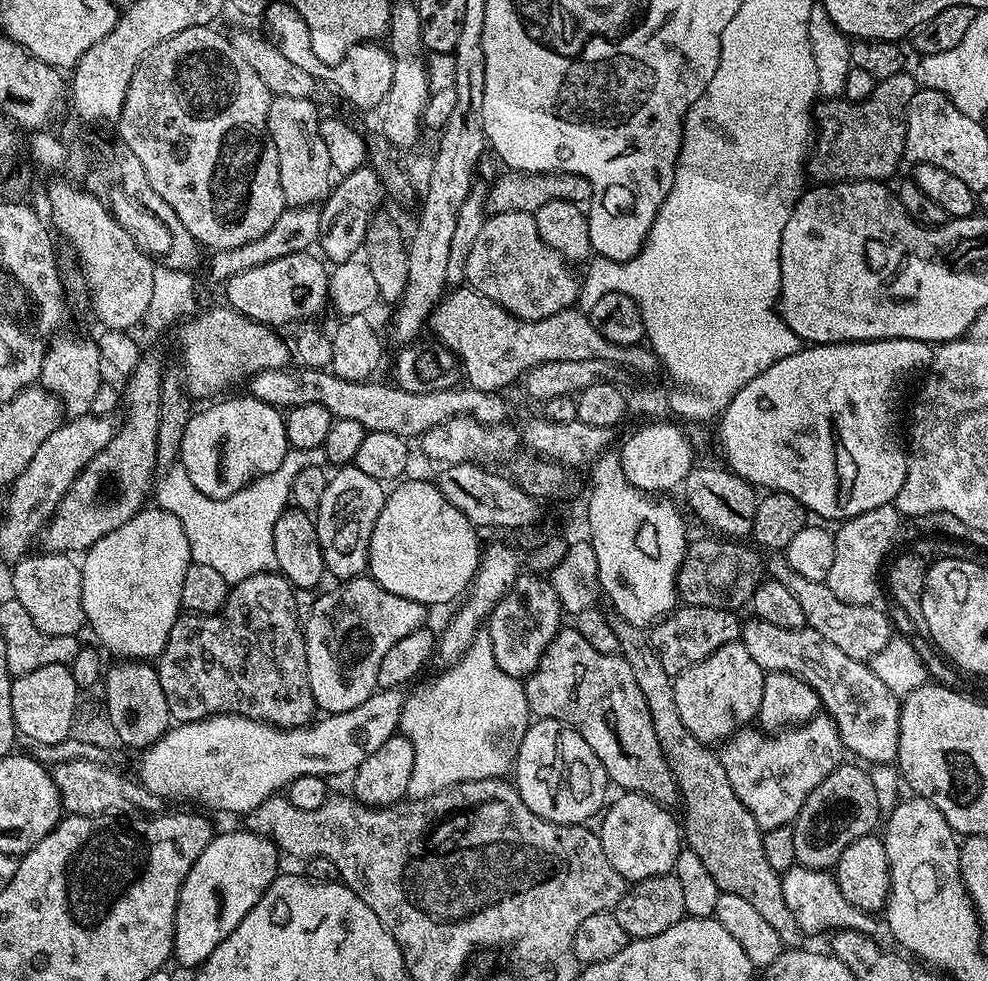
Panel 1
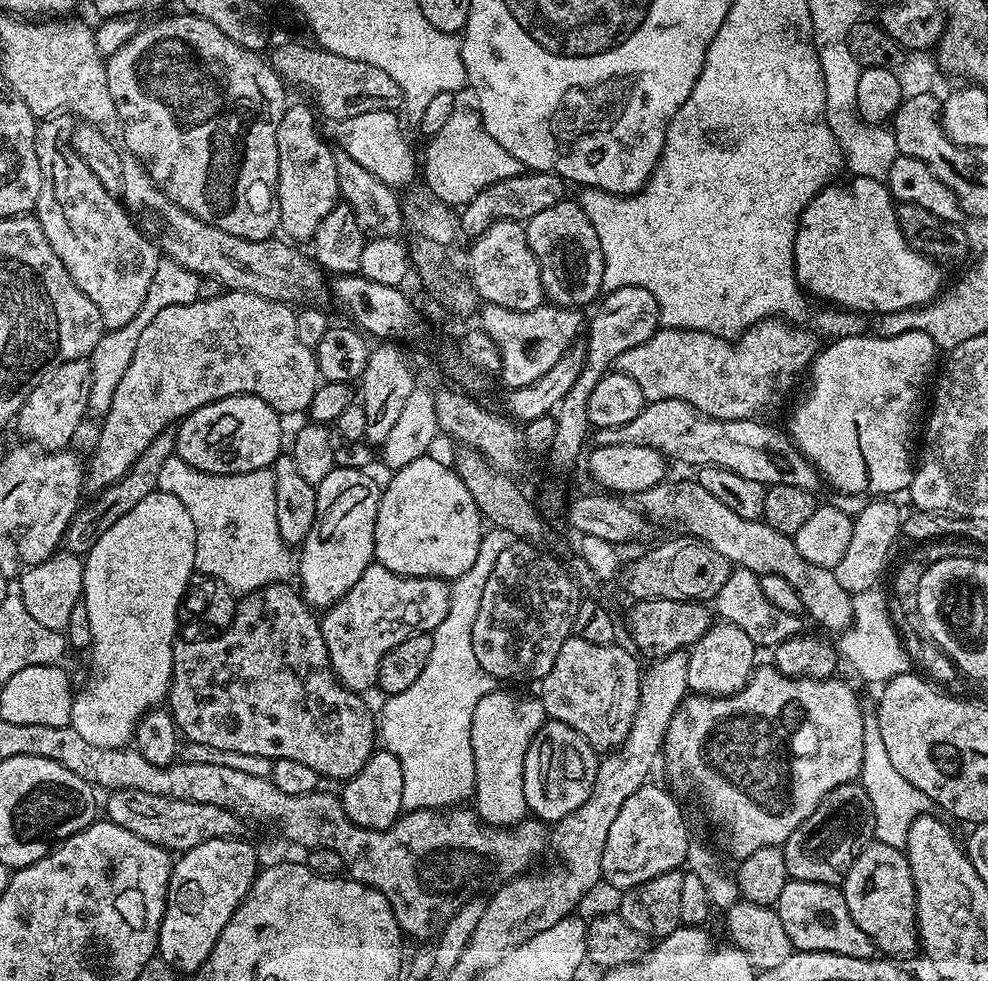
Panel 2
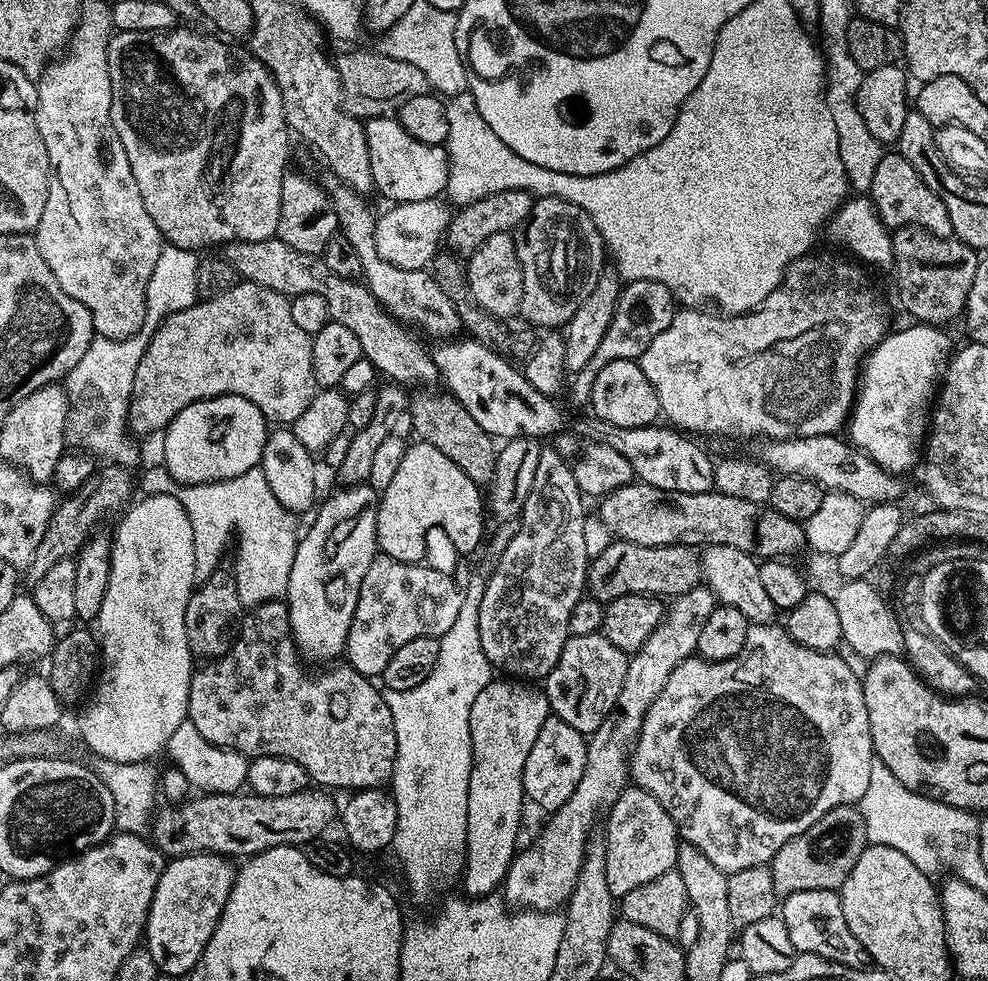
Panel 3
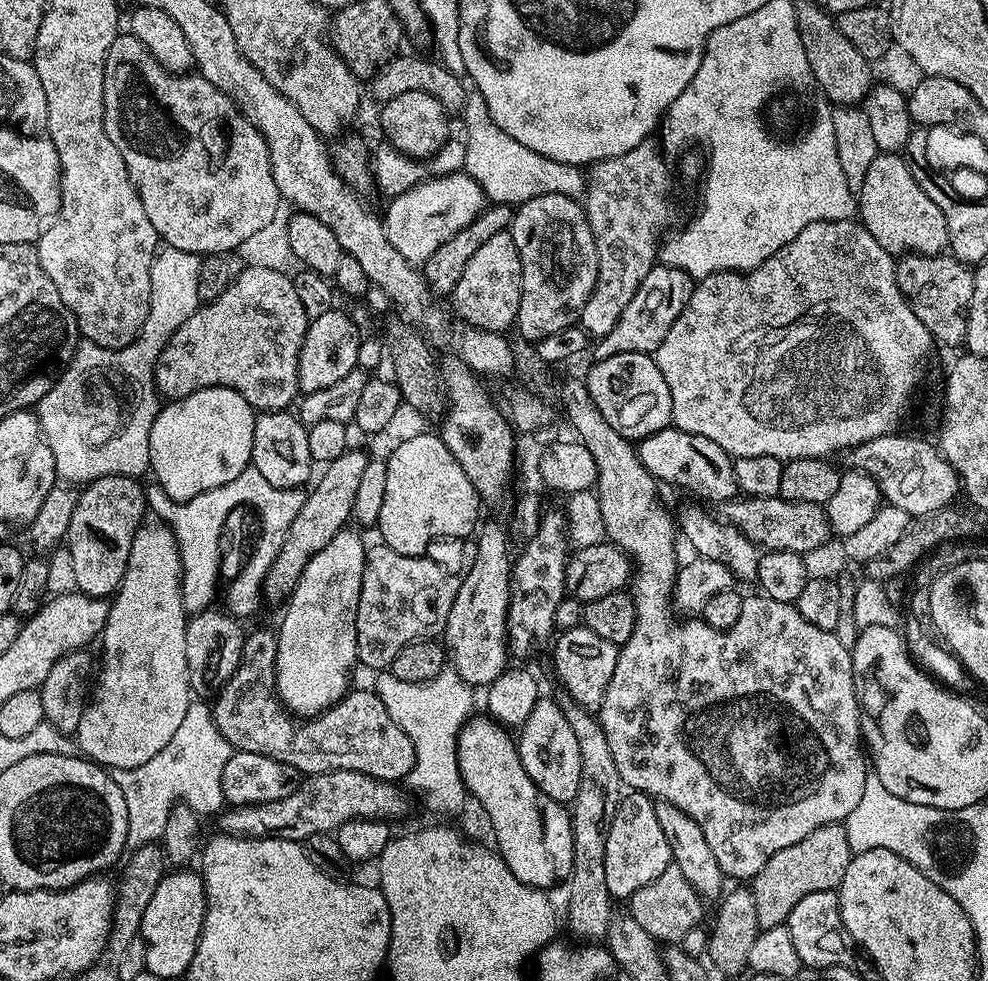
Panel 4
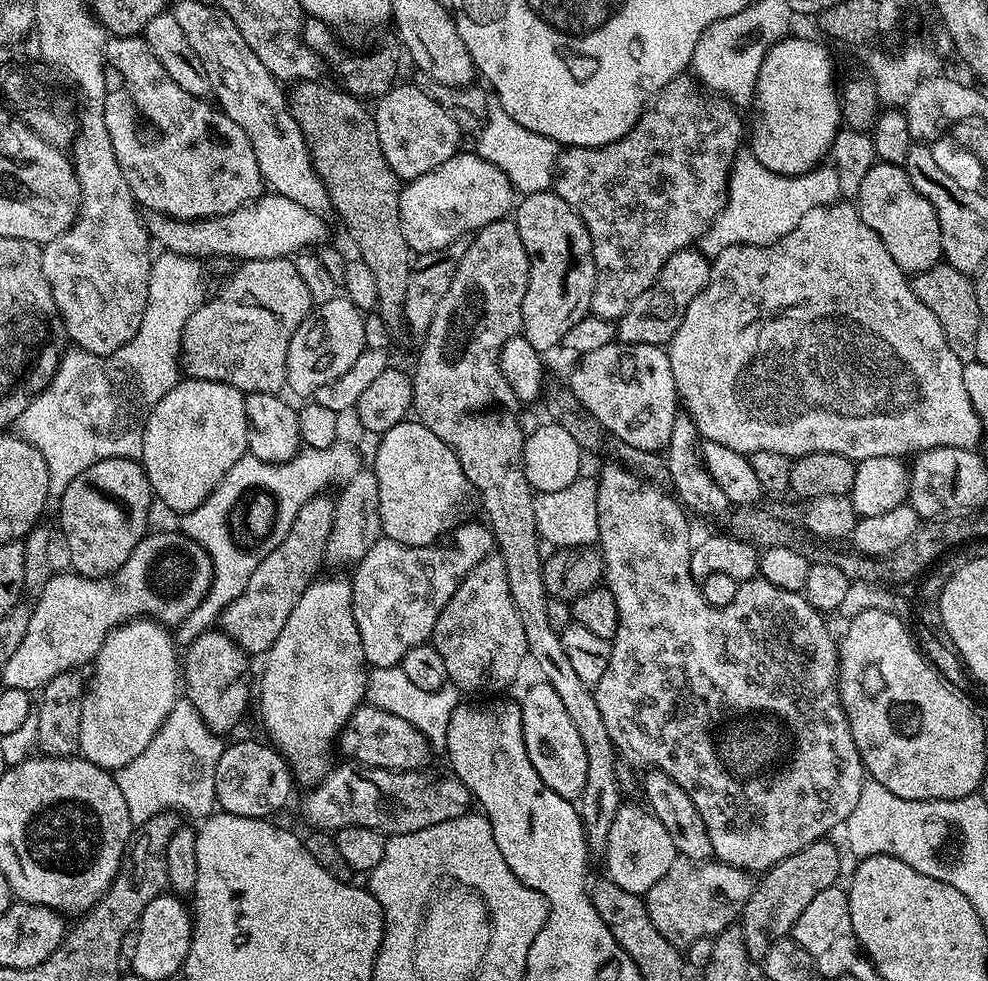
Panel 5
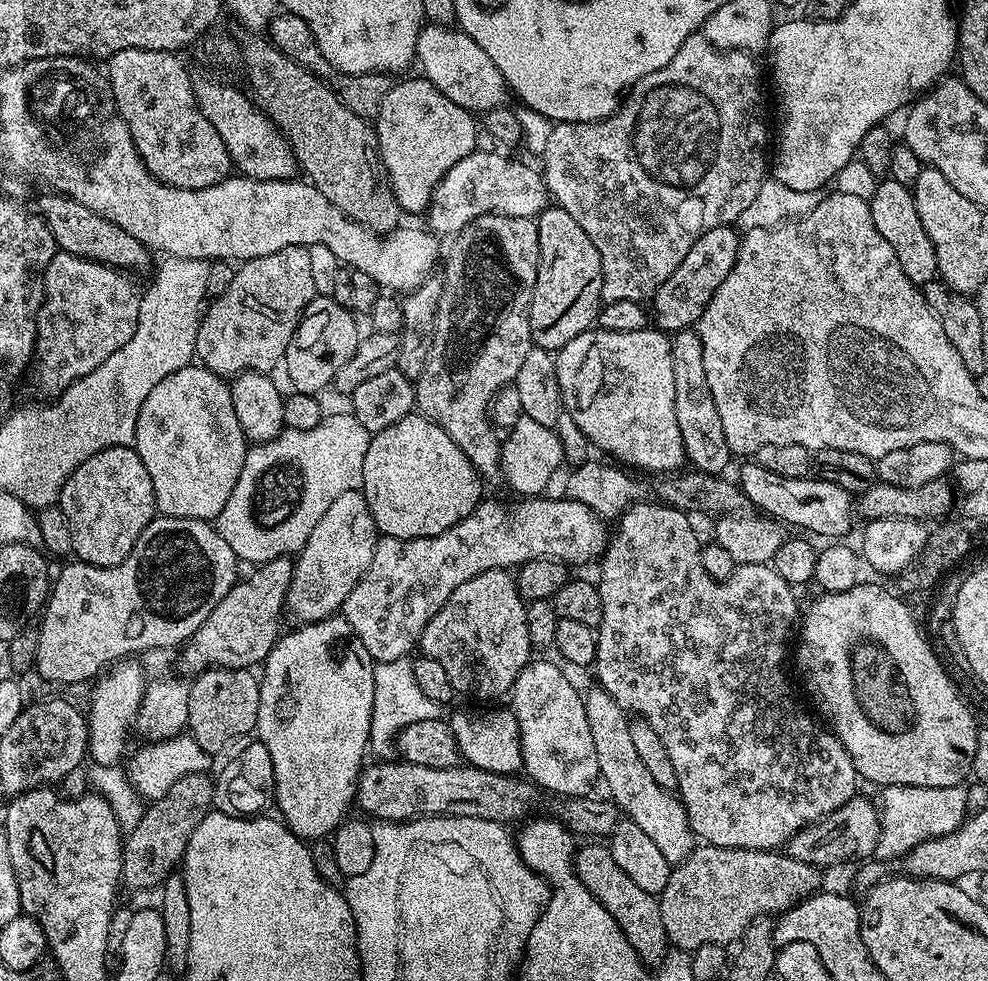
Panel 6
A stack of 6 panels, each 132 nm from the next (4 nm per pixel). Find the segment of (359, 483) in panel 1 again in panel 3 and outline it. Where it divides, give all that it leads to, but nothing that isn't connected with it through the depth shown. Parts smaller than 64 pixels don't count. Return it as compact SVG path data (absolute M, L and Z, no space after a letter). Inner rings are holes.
M367 482L355 486L344 486L339 489L320 508L316 521L308 528L308 536L299 537L294 566L290 570L290 582L286 593L288 621L292 634L296 638L296 647L305 657L313 656L316 660L331 661L345 651L348 643L348 632L352 629L354 610L358 606L358 594L362 590L362 578L366 570L375 562L378 555L376 543L376 510L378 492Z

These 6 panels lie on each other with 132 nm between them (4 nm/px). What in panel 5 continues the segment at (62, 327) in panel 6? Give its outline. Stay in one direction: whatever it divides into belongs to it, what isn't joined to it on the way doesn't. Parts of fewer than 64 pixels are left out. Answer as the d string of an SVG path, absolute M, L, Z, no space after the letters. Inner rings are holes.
M92 136L82 139L70 148L70 159L76 177L80 180L80 215L69 232L43 245L42 274L46 274L46 282L50 282L56 309L64 319L69 341L79 351L108 356L114 350L126 346L126 342L138 334L138 326L142 326L154 259L153 253L148 253L150 233L145 221L140 221L141 213L118 166L118 158L114 158L114 146L109 140L95 140Z

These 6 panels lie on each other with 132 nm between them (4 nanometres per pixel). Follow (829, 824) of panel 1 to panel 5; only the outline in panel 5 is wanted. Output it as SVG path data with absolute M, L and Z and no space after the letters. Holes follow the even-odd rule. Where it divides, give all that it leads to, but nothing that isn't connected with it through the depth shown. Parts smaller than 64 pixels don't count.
M831 839L816 840L810 846L798 850L798 854L790 854L782 862L769 868L755 881L750 898L740 916L738 927L744 935L749 961L763 961L766 950L772 945L772 934L791 933L794 922L802 915L802 910L810 906L810 901L822 890L837 887L840 876L840 852L831 844Z

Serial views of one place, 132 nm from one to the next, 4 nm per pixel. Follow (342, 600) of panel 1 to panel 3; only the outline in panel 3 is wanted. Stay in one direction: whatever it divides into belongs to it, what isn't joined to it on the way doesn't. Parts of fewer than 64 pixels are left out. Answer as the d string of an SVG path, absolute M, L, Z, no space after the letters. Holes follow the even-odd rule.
M383 554L377 555L375 562L366 570L366 578L362 578L362 590L358 594L358 606L354 610L352 629L348 632L346 660L358 674L369 678L383 677L386 662L394 658L394 653L406 642L423 636L445 636L454 626L458 618L458 610L462 610L464 594L461 585L456 585L444 572L436 568L427 568L427 563L407 564Z

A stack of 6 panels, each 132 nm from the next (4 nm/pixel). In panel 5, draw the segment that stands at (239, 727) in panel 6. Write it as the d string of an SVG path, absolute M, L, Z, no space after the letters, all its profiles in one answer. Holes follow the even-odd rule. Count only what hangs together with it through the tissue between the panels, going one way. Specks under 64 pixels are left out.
M209 630L187 645L182 656L182 684L188 687L186 699L197 708L206 727L214 733L232 732L248 712L248 699L253 699L254 684L248 681L249 653L239 648L228 635Z

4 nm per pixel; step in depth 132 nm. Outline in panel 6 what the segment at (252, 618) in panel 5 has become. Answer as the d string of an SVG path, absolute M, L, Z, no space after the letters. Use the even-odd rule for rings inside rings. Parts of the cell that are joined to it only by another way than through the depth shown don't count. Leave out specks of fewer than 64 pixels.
M279 556L270 562L259 565L248 576L248 580L241 579L210 610L206 622L197 632L190 637L188 641L179 649L178 668L181 673L199 674L206 671L207 668L246 668L251 669L253 666L263 665L264 659L270 654L270 650L276 644L278 637L281 635L280 615L283 617L286 612L284 599L290 588L290 578L292 577L293 561L287 556Z

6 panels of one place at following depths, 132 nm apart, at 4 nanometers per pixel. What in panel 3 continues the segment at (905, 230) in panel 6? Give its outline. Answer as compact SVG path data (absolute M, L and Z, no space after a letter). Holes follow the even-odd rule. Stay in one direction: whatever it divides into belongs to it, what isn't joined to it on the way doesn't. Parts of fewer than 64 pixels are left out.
M885 151L878 162L878 170L874 170L874 178L870 189L872 204L876 207L875 215L889 230L897 228L925 228L935 236L952 236L950 214L946 214L946 206L942 206L942 198L922 182L918 170L910 166L910 162L899 151Z

